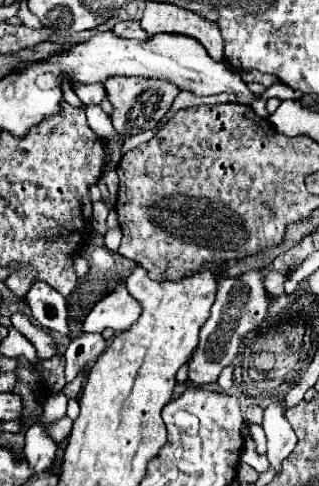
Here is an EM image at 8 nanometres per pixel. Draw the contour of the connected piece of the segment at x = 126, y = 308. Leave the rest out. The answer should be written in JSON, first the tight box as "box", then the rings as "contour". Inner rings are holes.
{"box":[83,279,143,333],"contour":[[[121,279],[117,281],[115,289],[109,295],[95,303],[95,307],[91,309],[83,323],[83,331],[89,333],[101,333],[103,329],[125,331],[135,323],[135,319],[139,319],[141,311],[143,309],[139,307],[139,301],[127,291],[125,281]]]}

